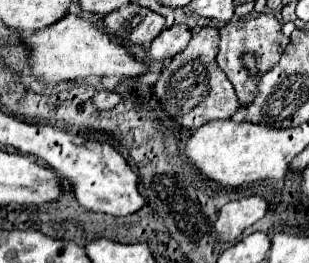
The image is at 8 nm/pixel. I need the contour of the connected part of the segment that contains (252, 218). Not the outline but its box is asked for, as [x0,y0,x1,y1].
[214,196,268,242]

